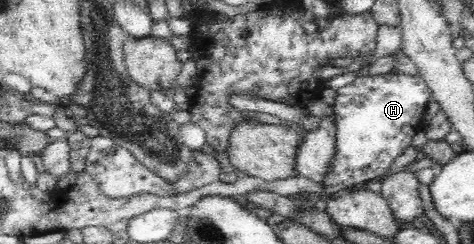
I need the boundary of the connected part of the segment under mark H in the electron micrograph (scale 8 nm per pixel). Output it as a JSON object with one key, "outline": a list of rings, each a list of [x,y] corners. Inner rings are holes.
{"outline":[[[392,72],[369,76],[359,74],[352,83],[341,87],[337,91],[335,104],[332,106],[336,116],[336,145],[337,154],[332,160],[332,167],[328,177],[320,183],[321,193],[293,193],[300,195],[300,198],[293,200],[297,208],[301,210],[325,210],[326,204],[320,203],[325,195],[335,193],[339,190],[359,188],[363,183],[375,180],[387,173],[397,157],[405,153],[405,149],[412,145],[413,136],[422,128],[423,114],[426,114],[431,90],[426,81],[418,74],[405,75],[403,73],[392,74]]]}

